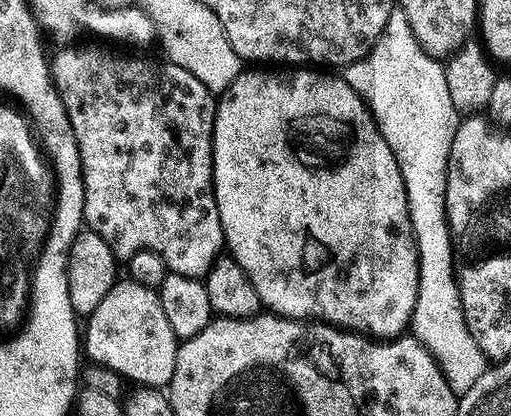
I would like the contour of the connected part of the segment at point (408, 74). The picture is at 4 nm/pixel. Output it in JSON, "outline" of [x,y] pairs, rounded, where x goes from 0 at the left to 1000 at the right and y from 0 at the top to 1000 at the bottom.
{"outline":[[[785,43],[763,48],[748,67],[748,89],[724,106],[724,125],[708,144],[673,163],[673,190],[697,226],[716,243],[724,269],[740,296],[751,341],[767,361],[783,399],[783,418],[795,440],[795,474],[802,498],[802,531],[810,546],[810,572],[818,589],[818,714],[806,762],[806,805],[849,856],[849,865],[871,899],[873,916],[892,947],[926,945],[939,899],[955,882],[949,851],[932,832],[932,813],[912,781],[904,728],[896,704],[896,675],[888,639],[888,601],[881,582],[881,553],[873,543],[873,401],[877,370],[885,361],[885,332],[900,296],[900,272],[885,255],[877,226],[873,166],[863,142],[840,135],[814,101],[806,63]]]}

